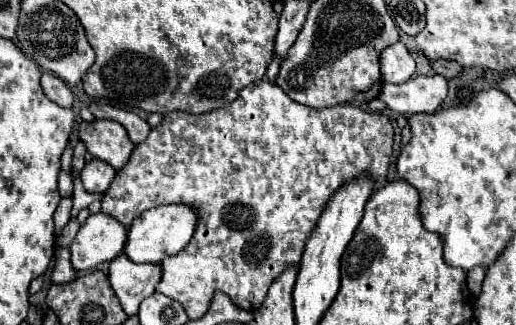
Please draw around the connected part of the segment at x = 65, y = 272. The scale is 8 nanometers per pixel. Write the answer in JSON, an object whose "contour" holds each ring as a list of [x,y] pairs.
{"contour":[[[60,247],[60,249],[56,249],[54,259],[56,259],[56,267],[54,267],[54,273],[52,273],[52,283],[74,281],[76,275],[78,275],[78,271],[70,263],[70,251],[64,249],[64,247]]]}

